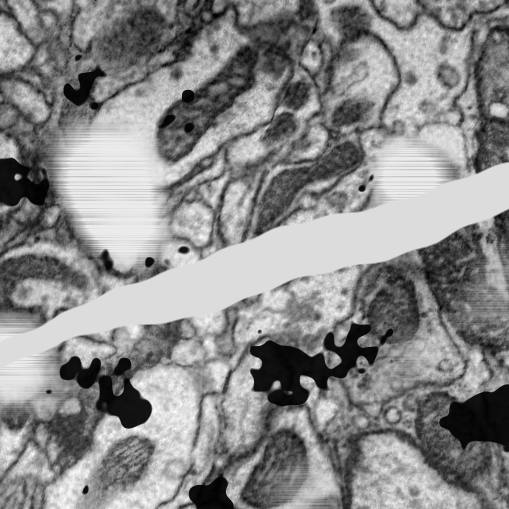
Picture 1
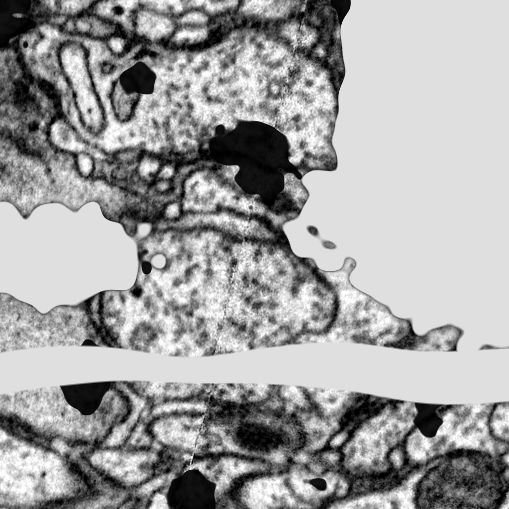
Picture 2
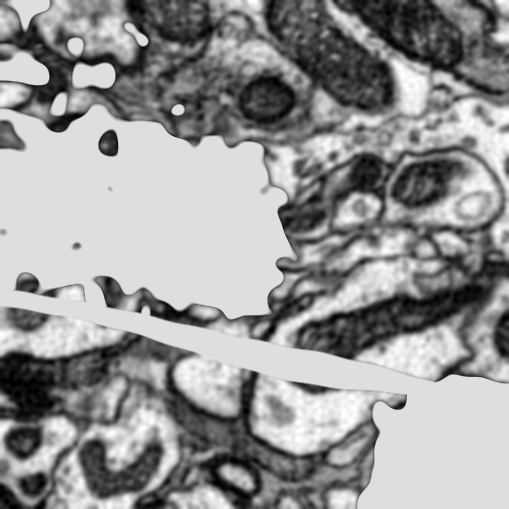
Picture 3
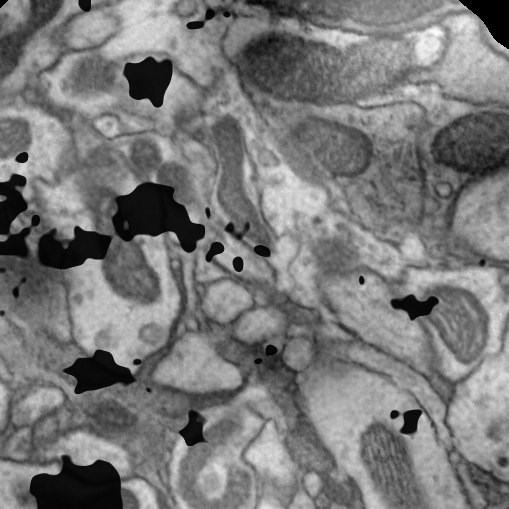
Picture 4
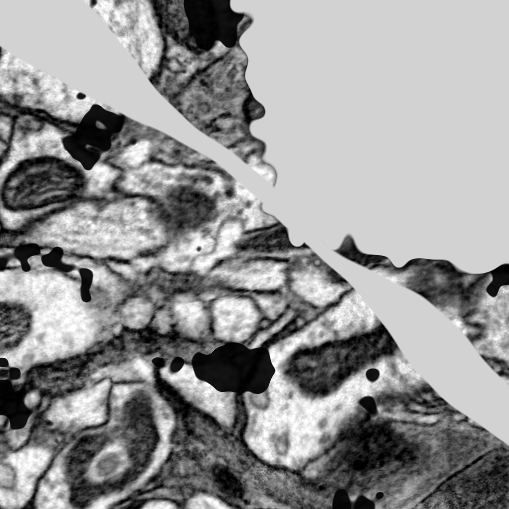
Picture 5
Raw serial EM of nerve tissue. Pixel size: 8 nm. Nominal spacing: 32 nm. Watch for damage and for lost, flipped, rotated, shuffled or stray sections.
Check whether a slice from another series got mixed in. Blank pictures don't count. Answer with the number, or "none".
2

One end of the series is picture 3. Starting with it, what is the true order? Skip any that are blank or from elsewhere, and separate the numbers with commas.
3, 1, 4, 5

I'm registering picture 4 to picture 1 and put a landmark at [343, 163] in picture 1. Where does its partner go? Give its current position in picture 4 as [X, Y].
[233, 139]

